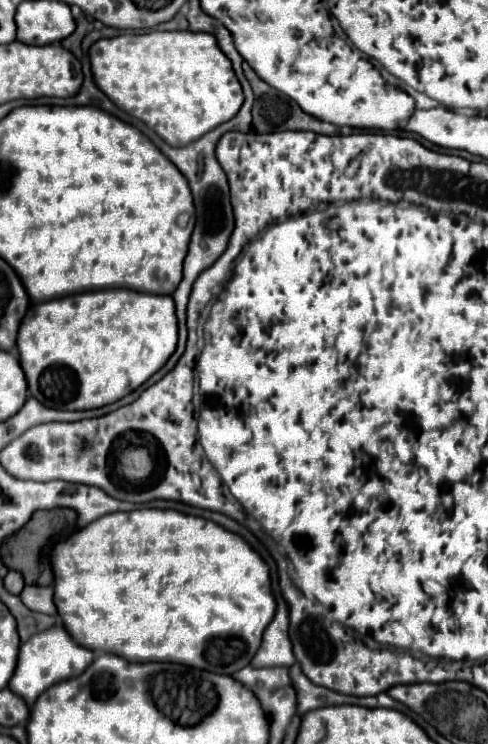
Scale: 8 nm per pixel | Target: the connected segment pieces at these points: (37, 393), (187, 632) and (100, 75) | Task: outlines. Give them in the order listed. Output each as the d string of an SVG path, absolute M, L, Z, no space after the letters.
M126 288L70 294L32 304L18 330L20 366L26 374L28 392L46 408L54 410L92 410L124 398L166 364L176 350L176 342L178 324L174 300L170 296L144 294Z
M144 508L144 510L132 510L132 512L114 512L98 518L96 522L88 524L86 528L74 532L70 538L58 542L50 552L50 564L54 572L54 604L58 610L58 616L62 618L62 624L66 632L72 634L74 642L80 646L86 646L94 652L108 652L130 660L130 662L178 662L190 668L198 670L210 670L214 674L228 674L232 676L250 660L254 658L264 628L270 624L270 618L274 618L276 600L270 590L270 574L266 562L250 548L250 544L222 526L214 524L212 520L204 520L198 516L188 516L176 510L160 510L160 508Z
M146 32L100 38L88 50L96 86L124 112L140 118L170 146L186 146L202 138L212 128L236 116L244 102L242 86L232 70L230 60L222 54L216 38L206 32Z

